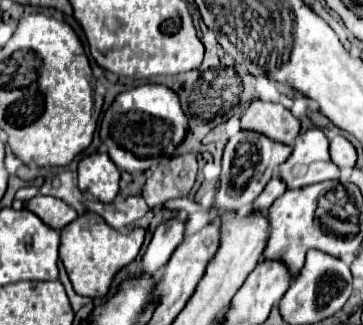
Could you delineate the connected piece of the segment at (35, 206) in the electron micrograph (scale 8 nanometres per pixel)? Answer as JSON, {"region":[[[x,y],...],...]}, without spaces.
{"region":[[[37,195],[25,203],[27,210],[41,216],[41,220],[45,220],[45,224],[49,224],[51,228],[65,228],[69,222],[75,220],[77,212],[73,208],[69,208],[65,202],[52,196]]]}

